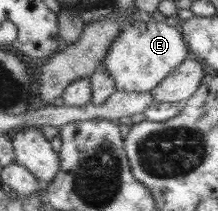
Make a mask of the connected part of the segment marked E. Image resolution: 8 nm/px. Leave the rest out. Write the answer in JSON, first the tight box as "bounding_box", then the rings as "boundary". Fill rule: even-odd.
{"bounding_box":[101,21,190,93],"boundary":[[[135,21],[124,26],[115,37],[108,47],[108,55],[104,55],[101,63],[117,91],[149,93],[190,56],[178,28],[163,21]]]}

